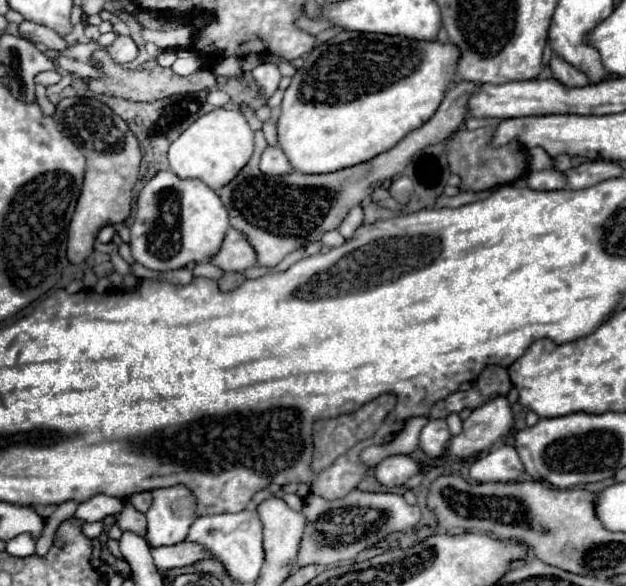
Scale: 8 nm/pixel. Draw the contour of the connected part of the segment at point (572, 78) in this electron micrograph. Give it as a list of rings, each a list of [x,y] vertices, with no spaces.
[[[552,53],[552,59],[550,59],[550,69],[552,69],[552,77],[556,77],[558,81],[562,81],[564,85],[568,87],[576,87],[576,85],[586,85],[588,83],[588,77],[578,71],[576,67],[572,67],[570,63],[566,63],[560,55]]]

